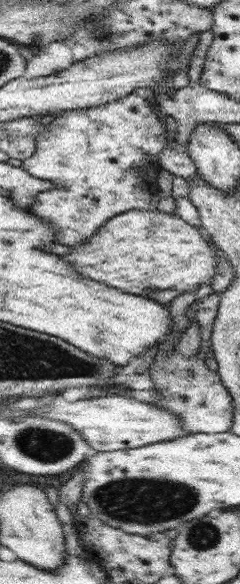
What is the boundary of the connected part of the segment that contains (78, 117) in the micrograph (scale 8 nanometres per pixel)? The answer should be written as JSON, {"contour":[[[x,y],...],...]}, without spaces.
{"contour":[[[131,92],[115,102],[87,109],[69,109],[58,112],[43,133],[34,138],[36,150],[31,158],[25,159],[22,167],[35,178],[47,179],[55,186],[43,192],[32,204],[37,217],[53,222],[59,230],[57,240],[71,250],[85,244],[110,218],[131,209],[160,210],[160,193],[157,186],[160,164],[158,155],[170,137],[165,132],[163,118],[153,113],[147,99]]]}

